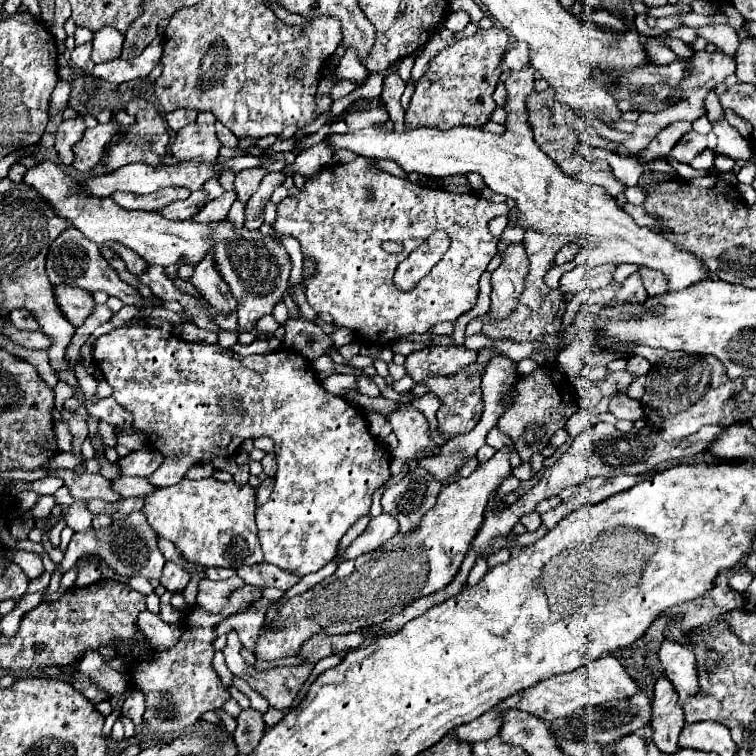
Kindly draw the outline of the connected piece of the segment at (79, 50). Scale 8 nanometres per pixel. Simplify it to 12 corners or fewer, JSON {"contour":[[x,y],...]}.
{"contour":[[92,43],[78,45],[70,53],[72,65],[92,71]]}

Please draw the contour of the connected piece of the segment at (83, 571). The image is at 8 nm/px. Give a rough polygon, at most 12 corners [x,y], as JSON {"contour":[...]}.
{"contour":[[98,563],[80,567],[74,585],[86,587],[100,575]]}

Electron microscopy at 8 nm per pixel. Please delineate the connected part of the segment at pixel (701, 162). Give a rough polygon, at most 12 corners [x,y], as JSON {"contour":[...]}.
{"contour":[[702,151],[690,165],[694,169],[710,171],[716,153]]}

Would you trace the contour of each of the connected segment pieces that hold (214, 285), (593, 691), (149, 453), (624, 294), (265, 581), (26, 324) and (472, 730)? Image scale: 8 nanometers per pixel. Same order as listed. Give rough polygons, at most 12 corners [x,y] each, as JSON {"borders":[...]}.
{"borders":[[[209,254],[188,279],[222,313],[236,309],[236,299]],[[614,655],[524,691],[544,721],[628,699],[638,681]],[[154,447],[120,457],[120,475],[148,477],[162,463]],[[640,273],[622,283],[614,299],[644,303],[648,293]],[[272,563],[240,567],[246,585],[290,589],[300,581]],[[24,309],[12,311],[18,329],[38,329],[36,321]],[[492,709],[456,729],[466,743],[488,741],[502,725],[500,711]]]}

